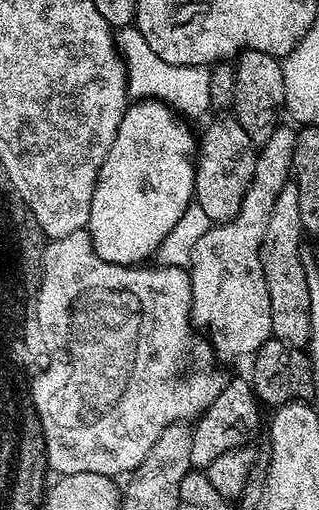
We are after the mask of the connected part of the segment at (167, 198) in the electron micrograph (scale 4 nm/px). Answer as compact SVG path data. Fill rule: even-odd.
M137 99L126 108L115 143L111 143L111 151L107 151L107 159L97 177L87 226L95 251L107 263L136 266L148 262L145 260L156 254L164 237L194 200L193 174L199 141L184 124L188 125L163 101Z

